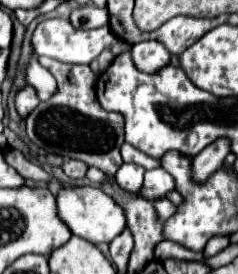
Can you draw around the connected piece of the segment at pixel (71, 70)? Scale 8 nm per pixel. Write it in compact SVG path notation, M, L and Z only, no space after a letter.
M42 57L40 63L54 73L58 83L58 93L52 99L40 103L26 117L26 133L34 145L44 149L46 153L56 153L68 159L84 161L86 165L94 165L100 171L114 175L120 167L120 147L118 143L110 143L110 137L122 139L124 143L124 117L120 113L108 113L100 107L96 99L96 77L86 65L64 65L60 61Z

